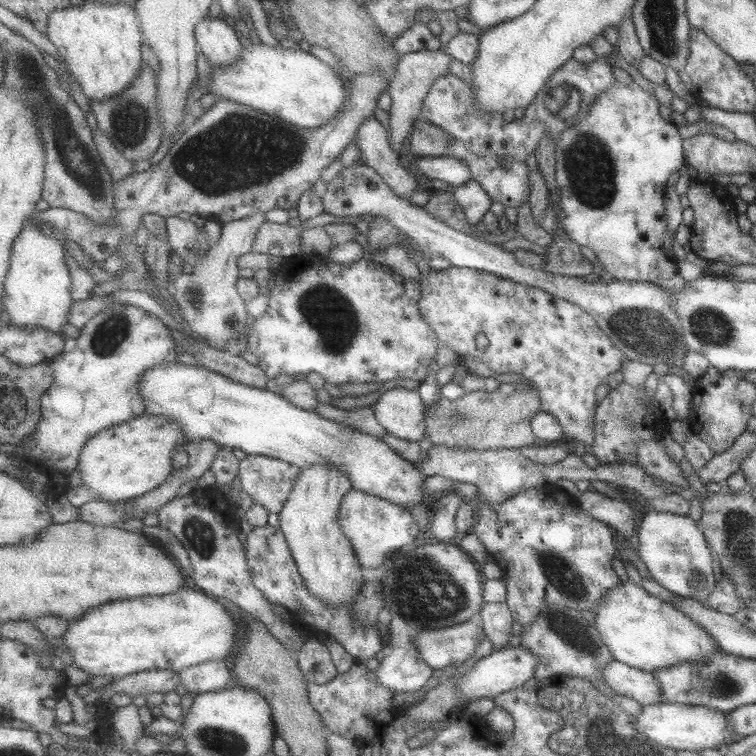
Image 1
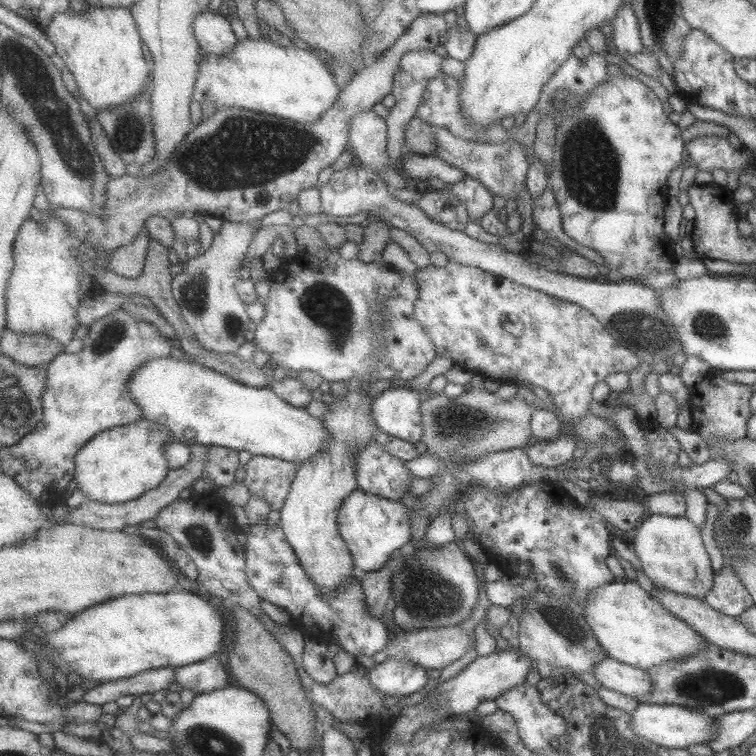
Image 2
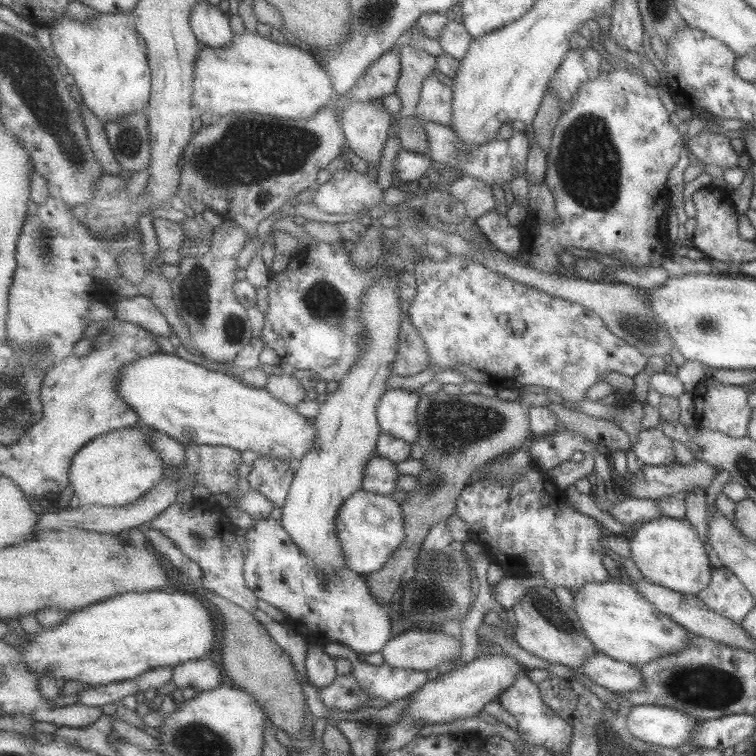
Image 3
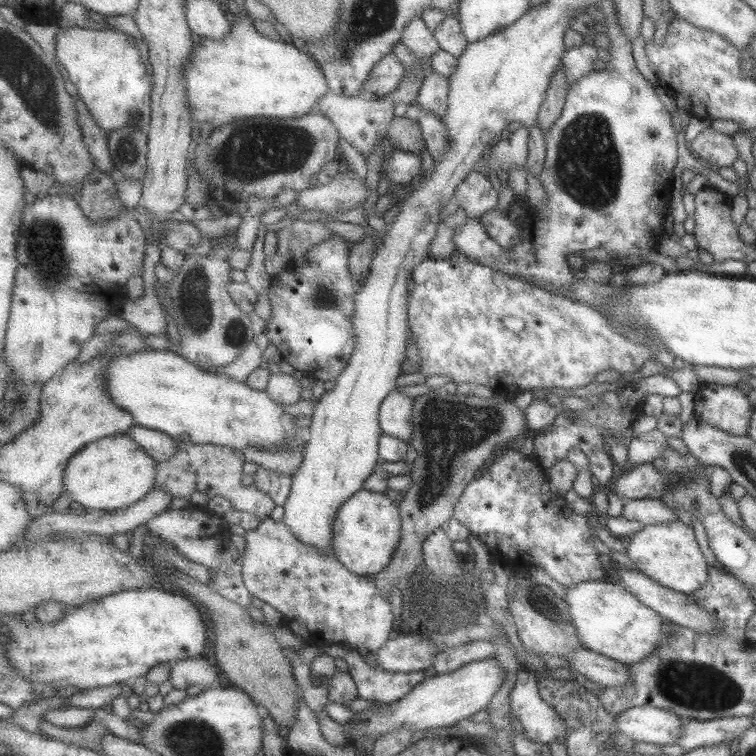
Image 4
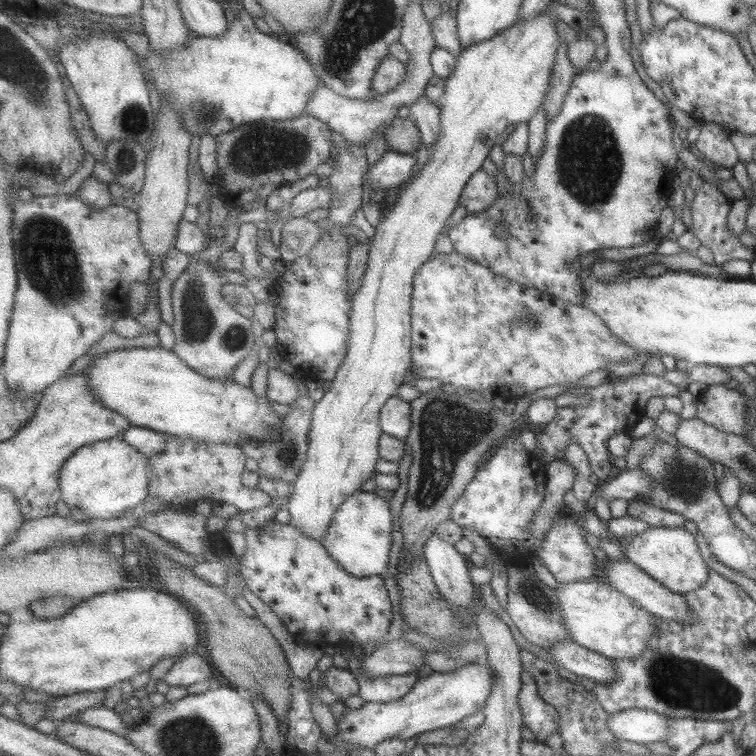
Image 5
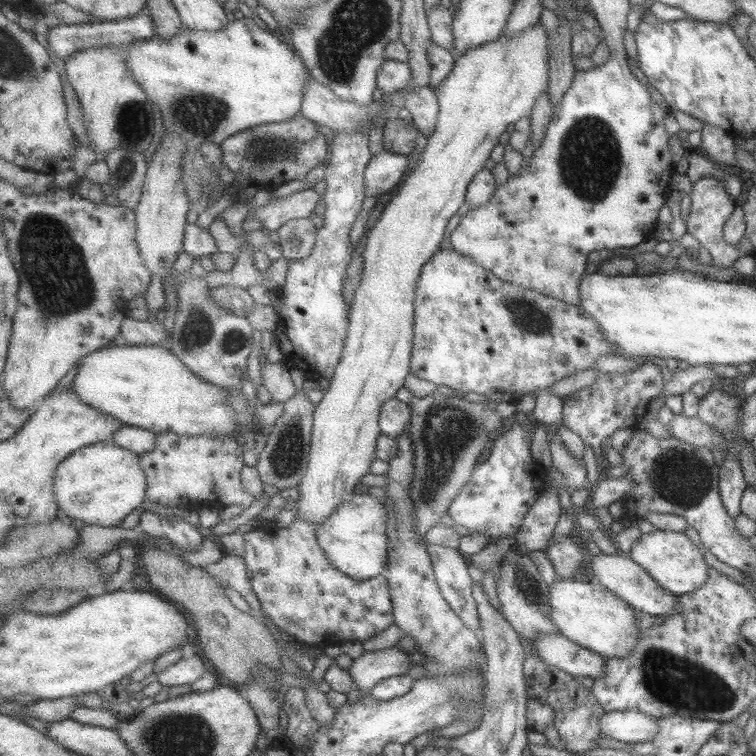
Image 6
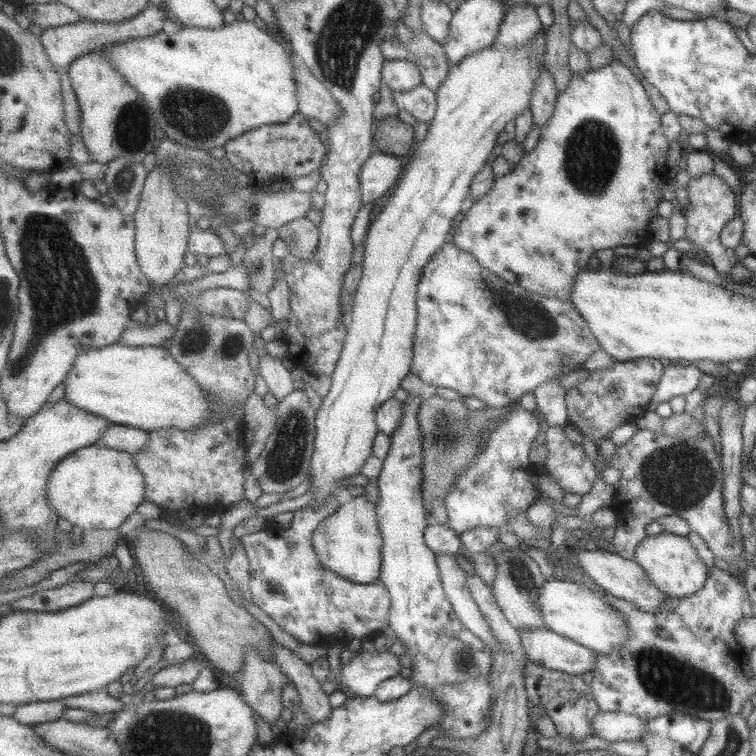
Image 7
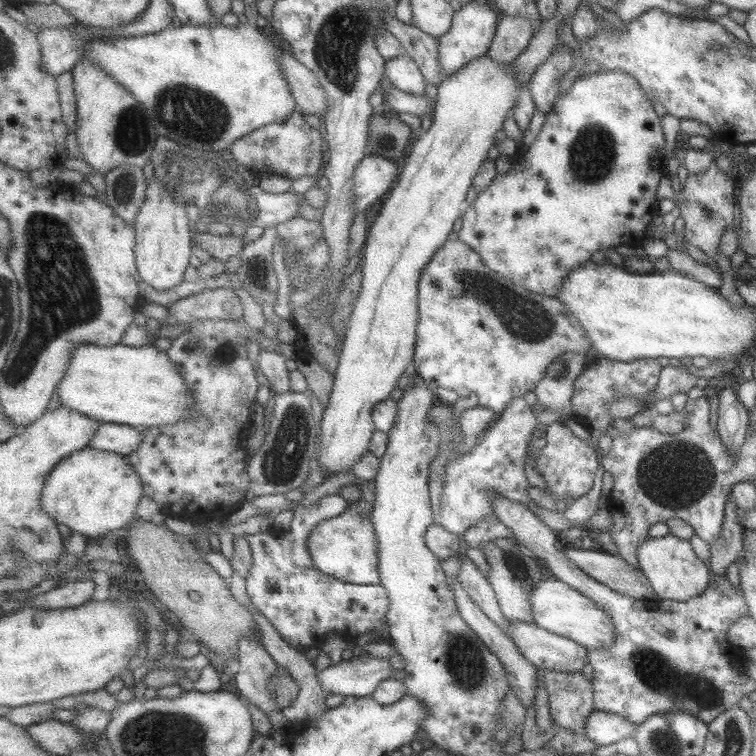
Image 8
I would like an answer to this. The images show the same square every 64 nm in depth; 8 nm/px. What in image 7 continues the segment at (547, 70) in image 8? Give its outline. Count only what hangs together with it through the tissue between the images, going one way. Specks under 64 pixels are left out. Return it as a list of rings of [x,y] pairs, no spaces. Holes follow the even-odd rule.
[[[544,68],[544,74],[538,80],[538,85],[533,95],[534,101],[531,105],[534,111],[534,124],[541,128],[541,132],[554,115],[558,96],[559,92],[553,75]]]

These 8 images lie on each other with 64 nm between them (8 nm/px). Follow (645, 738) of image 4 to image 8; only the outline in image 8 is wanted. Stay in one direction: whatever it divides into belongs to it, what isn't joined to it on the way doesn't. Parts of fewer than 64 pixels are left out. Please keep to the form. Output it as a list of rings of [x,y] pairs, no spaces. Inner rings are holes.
[[[596,708],[594,713],[587,716],[582,734],[597,747],[601,747],[634,737],[635,728],[636,725],[627,718]]]

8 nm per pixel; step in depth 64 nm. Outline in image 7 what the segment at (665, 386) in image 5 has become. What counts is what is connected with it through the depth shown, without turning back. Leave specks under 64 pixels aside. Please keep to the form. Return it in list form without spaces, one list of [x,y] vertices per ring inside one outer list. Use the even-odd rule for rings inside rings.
[[[639,358],[632,361],[617,361],[607,369],[589,372],[585,381],[566,392],[568,424],[576,428],[582,436],[597,442],[608,437],[616,426],[625,422],[635,422],[635,419],[647,410],[647,402],[654,395],[656,384],[664,371],[664,365],[661,360],[655,358]]]

